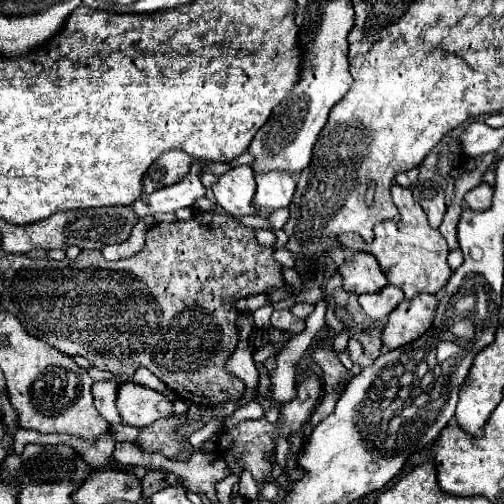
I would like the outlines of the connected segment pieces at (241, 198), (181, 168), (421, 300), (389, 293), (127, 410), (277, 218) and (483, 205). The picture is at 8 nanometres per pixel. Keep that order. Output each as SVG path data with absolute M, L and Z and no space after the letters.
M236 166L230 172L222 174L220 180L212 186L216 202L230 216L254 216L258 208L252 204L256 182L252 166Z
M178 150L164 152L144 174L144 192L152 194L154 190L176 184L190 170L190 156Z
M418 294L414 300L404 300L386 320L382 342L390 350L420 338L434 320L438 300L434 294Z
M392 284L384 286L382 290L378 290L374 294L358 296L358 302L360 302L362 310L374 320L386 318L402 300L404 300L402 290L398 286L392 286Z
M126 382L118 388L116 406L122 420L136 428L150 426L158 418L174 414L172 402L164 394L134 382Z
M278 208L278 210L272 212L272 216L270 216L268 220L270 220L270 224L274 226L274 230L280 230L280 228L288 222L288 214L290 214L288 208Z
M482 182L482 184L478 184L476 188L472 188L472 190L464 196L464 200L466 200L466 204L468 204L470 208L474 208L474 210L486 210L486 208L490 208L492 196L494 196L492 184Z

